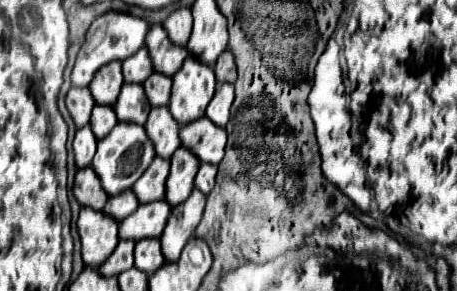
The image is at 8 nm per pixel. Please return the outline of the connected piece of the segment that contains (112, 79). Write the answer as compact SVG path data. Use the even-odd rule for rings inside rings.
M111 62L103 66L95 78L91 80L91 96L95 104L103 106L113 106L115 98L119 96L119 90L123 86L123 74L121 74L121 62Z

